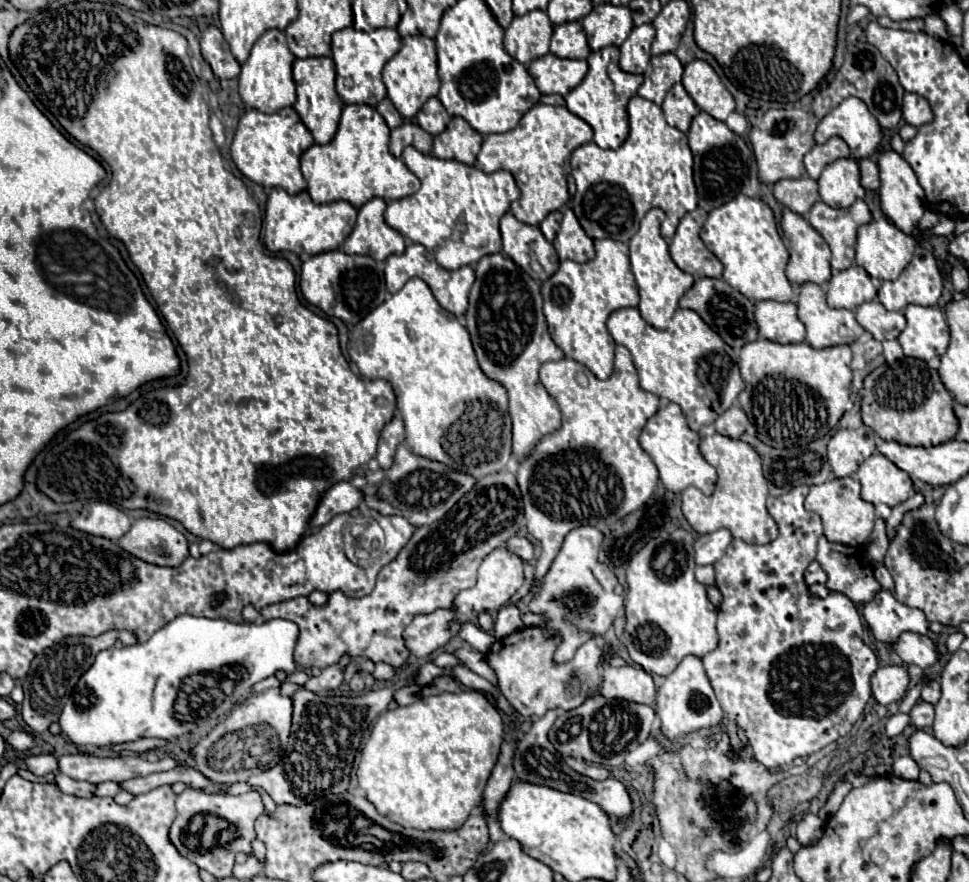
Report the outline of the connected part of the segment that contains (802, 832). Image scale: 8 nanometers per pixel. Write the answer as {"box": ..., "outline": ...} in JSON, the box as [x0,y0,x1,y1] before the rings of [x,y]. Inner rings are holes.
{"box":[796,814,824,846],"outline":[[[804,814],[796,828],[796,838],[802,846],[816,844],[820,840],[820,834],[824,832],[824,820],[818,814]]]}

